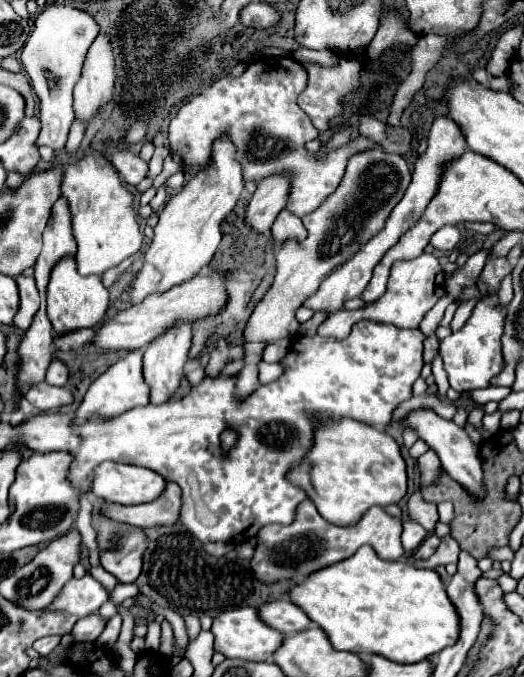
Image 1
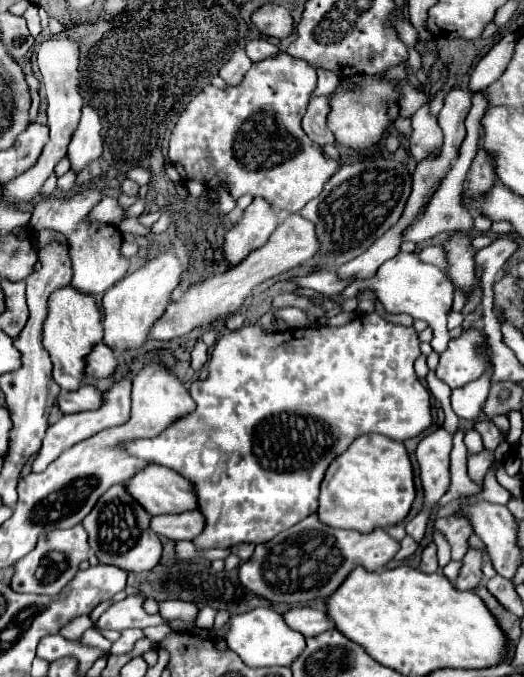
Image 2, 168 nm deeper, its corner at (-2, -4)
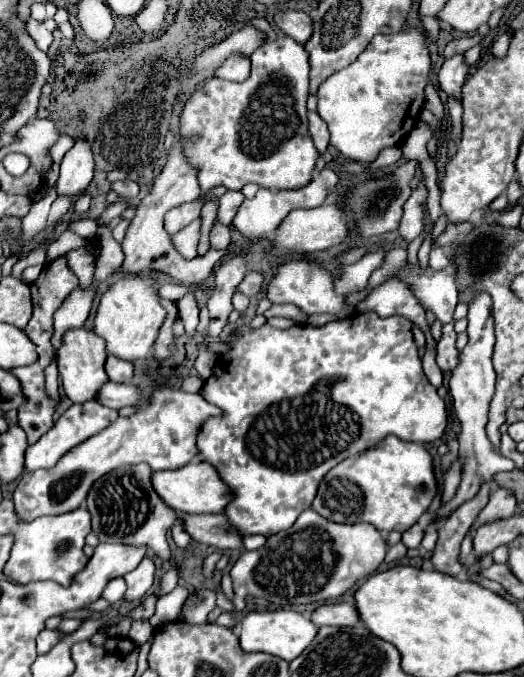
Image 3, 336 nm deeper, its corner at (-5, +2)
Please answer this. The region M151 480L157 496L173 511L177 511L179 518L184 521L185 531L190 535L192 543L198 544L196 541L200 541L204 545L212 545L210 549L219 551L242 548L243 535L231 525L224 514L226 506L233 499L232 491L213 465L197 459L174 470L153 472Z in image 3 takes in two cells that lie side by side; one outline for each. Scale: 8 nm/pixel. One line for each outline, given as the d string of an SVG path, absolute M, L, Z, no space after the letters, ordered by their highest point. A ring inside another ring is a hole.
M201 459L174 470L153 472L151 480L157 496L160 496L173 511L177 511L177 514L224 514L226 506L233 499L230 487L227 487L216 468Z
M179 514L184 521L185 531L190 535L192 543L204 543L212 545L215 550L240 550L242 548L243 535L231 525L225 514Z

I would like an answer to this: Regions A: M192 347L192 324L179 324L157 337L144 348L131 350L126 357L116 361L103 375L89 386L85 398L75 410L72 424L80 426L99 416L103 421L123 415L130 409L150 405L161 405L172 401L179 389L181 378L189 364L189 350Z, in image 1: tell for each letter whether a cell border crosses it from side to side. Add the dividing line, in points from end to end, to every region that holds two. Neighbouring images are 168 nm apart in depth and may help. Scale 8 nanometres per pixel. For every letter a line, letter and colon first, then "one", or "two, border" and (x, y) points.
A: two, border (142, 348), (142, 378), (147, 386), (149, 403)

